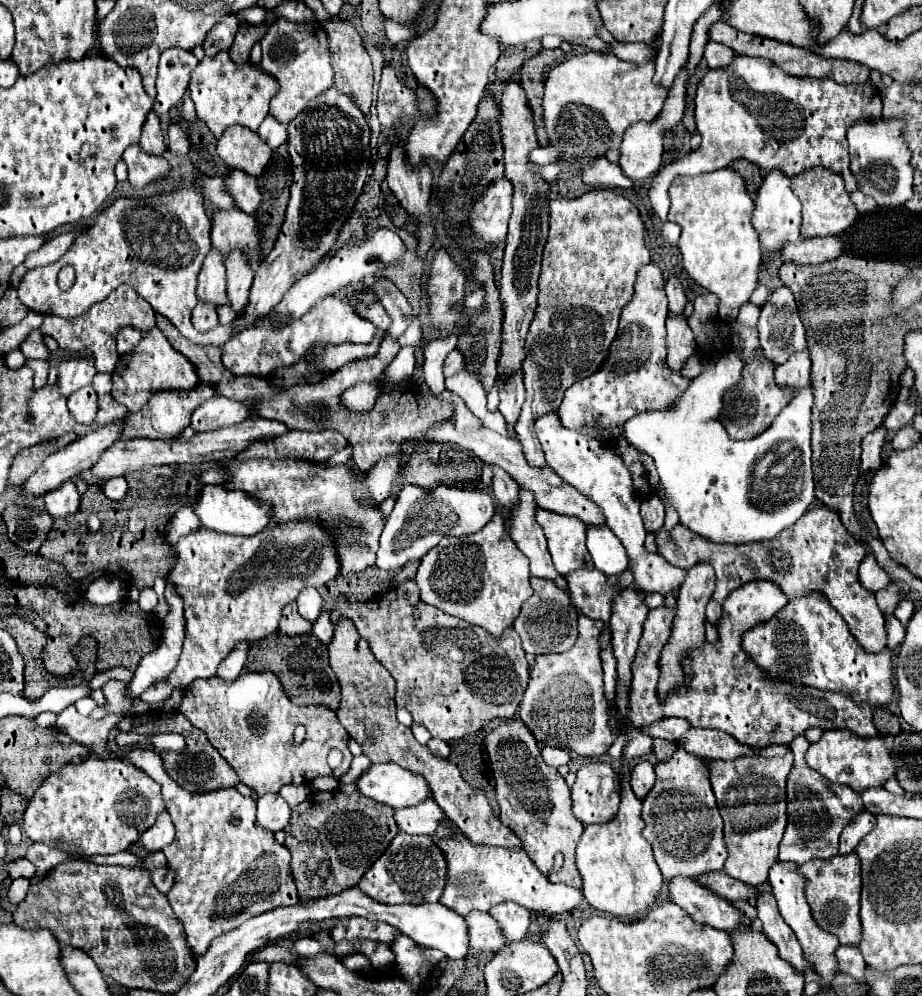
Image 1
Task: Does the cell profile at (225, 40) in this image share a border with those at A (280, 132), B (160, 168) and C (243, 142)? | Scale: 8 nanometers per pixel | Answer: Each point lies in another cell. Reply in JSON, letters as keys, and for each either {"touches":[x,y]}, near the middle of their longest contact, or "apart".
{"A":"apart","B":"apart","C":"apart"}

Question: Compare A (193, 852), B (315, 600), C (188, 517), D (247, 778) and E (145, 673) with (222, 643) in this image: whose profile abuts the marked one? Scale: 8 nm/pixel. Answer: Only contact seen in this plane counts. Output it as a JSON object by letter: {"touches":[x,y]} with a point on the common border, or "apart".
{"A":{"touches":[146,702]},"B":{"touches":[304,588]},"C":{"touches":[187,533]},"D":{"touches":[197,678]},"E":{"touches":[183,638]}}

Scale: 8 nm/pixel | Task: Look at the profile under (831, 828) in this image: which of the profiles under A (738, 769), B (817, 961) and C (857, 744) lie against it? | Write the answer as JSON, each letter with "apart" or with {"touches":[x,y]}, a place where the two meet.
{"A":{"touches":[785,828]},"B":{"touches":[790,860]},"C":{"touches":[823,775]}}

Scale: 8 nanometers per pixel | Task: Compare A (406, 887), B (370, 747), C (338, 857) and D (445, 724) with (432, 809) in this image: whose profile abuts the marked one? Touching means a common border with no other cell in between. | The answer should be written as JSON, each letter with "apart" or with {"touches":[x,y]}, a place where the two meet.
{"A":{"touches":[416,834]},"B":{"touches":[440,808]},"C":{"touches":[395,820]},"D":"apart"}

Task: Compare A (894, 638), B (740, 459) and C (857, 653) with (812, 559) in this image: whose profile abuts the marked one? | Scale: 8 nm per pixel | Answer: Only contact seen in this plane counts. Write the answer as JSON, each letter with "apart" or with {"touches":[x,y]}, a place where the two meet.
{"A":{"touches":[885,631]},"B":{"touches":[741,544]},"C":{"touches":[841,617]}}

